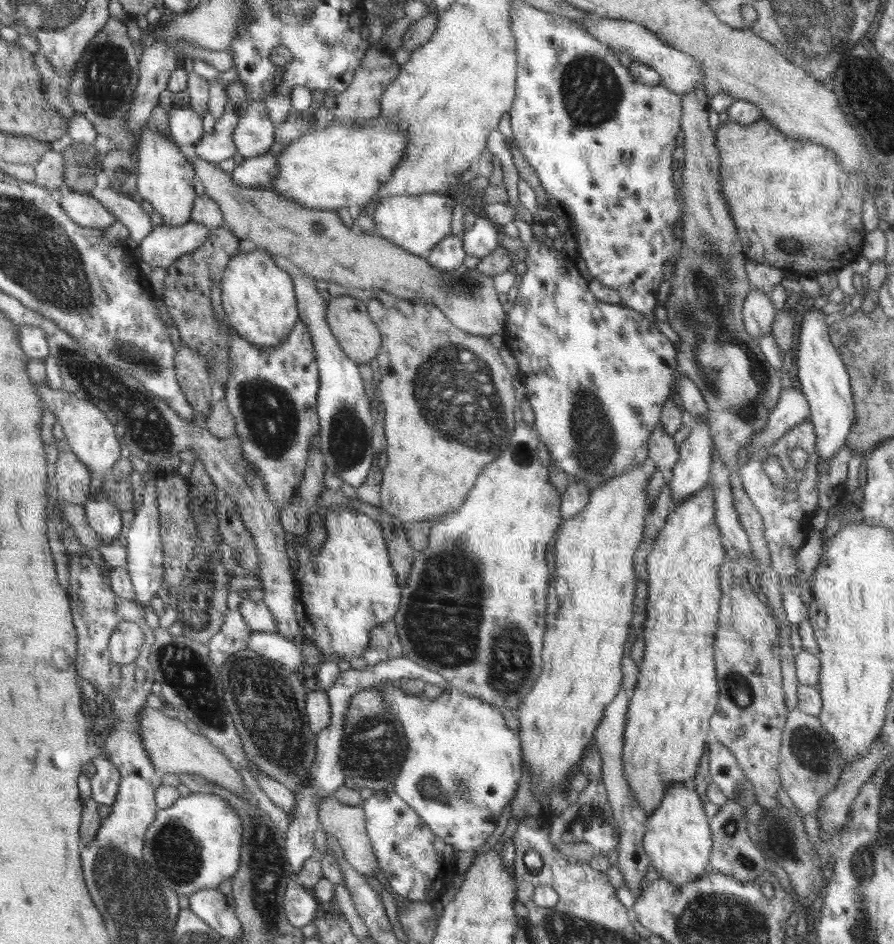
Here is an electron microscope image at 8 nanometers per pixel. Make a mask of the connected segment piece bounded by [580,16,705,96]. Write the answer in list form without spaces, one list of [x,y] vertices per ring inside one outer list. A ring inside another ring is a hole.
[[[596,16],[596,19],[586,19],[580,25],[587,30],[592,38],[596,38],[598,42],[604,42],[608,48],[616,50],[618,54],[628,53],[632,61],[641,62],[656,70],[661,76],[661,84],[665,85],[667,89],[673,90],[676,94],[682,96],[703,84],[701,80],[705,74],[703,74],[703,70],[696,59],[689,54],[676,50],[669,44],[664,44],[645,26],[632,21],[598,16]]]

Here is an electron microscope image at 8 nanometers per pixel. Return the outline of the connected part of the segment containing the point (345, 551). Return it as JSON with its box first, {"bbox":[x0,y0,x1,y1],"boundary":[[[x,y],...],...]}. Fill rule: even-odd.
{"bbox":[293,506,400,664],"boundary":[[[332,506],[332,511],[322,517],[326,526],[326,541],[318,555],[312,555],[307,545],[298,551],[298,570],[293,574],[297,595],[294,602],[296,621],[302,629],[304,640],[310,640],[322,651],[322,661],[317,664],[342,660],[350,661],[354,656],[360,657],[372,639],[372,631],[379,625],[394,618],[400,606],[400,586],[396,582],[396,571],[388,558],[380,525],[367,514],[358,512],[353,507]]]}

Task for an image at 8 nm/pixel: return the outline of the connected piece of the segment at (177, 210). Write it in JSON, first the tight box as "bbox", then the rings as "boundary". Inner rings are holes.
{"bbox":[137,125,196,227],"boundary":[[[147,125],[138,135],[137,188],[140,198],[148,201],[154,210],[162,216],[169,227],[185,225],[191,218],[196,194],[194,194],[194,168],[184,158],[180,148],[158,132],[152,125]]]}

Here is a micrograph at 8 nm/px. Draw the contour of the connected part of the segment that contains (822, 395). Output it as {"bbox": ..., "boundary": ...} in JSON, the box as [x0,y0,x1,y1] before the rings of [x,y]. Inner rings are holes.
{"bbox":[796,307,855,461],"boundary":[[[806,307],[803,314],[796,362],[802,392],[807,398],[809,421],[816,433],[815,452],[820,461],[832,458],[845,444],[845,440],[855,421],[855,404],[846,365],[836,347],[832,344],[829,327],[824,321],[825,314],[820,309]]]}

